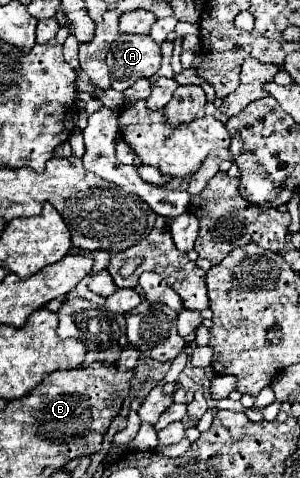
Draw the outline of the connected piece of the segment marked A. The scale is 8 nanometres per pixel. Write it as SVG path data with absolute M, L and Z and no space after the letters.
M119 35L107 53L111 87L125 91L141 77L151 77L161 65L161 45L151 35Z

